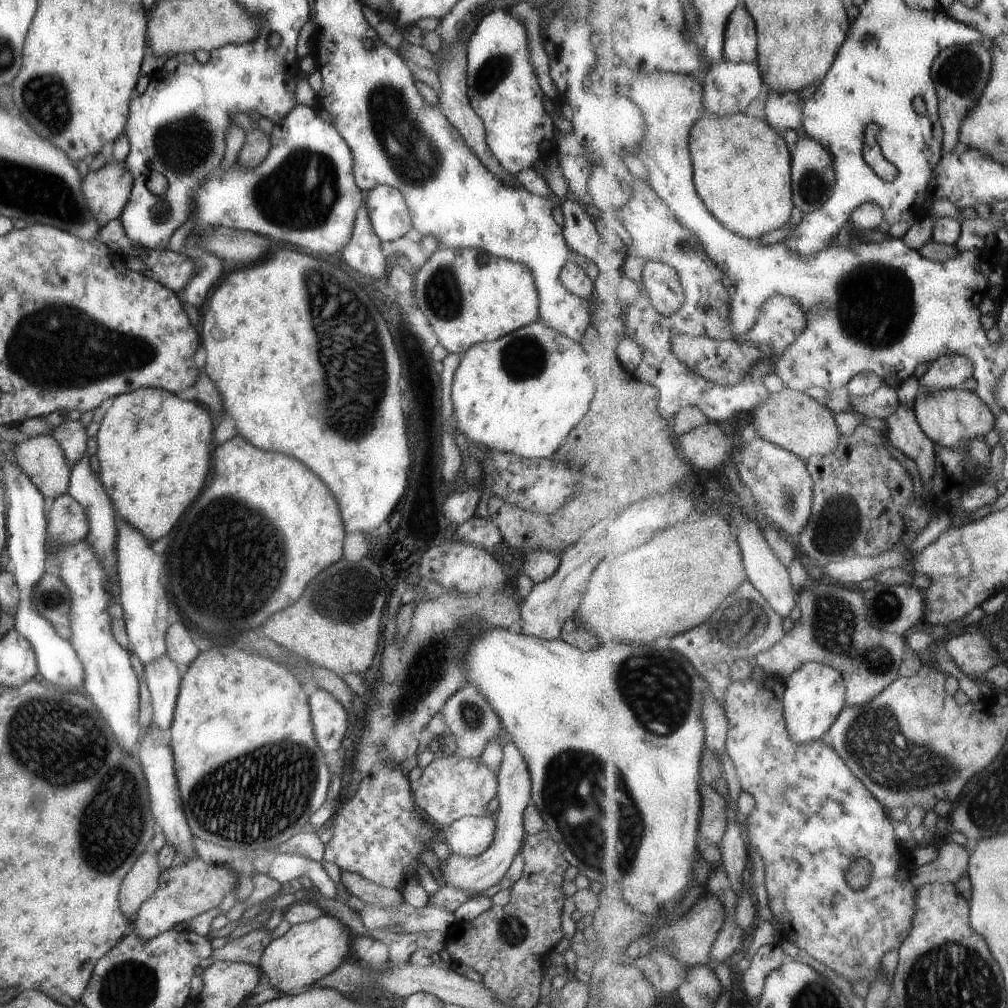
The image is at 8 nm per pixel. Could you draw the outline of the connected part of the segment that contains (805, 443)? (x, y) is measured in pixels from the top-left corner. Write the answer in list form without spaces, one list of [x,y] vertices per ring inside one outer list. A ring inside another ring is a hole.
[[[784,387],[779,393],[772,393],[767,402],[754,410],[751,423],[757,436],[769,439],[807,462],[811,457],[824,457],[838,449],[842,434],[833,414],[823,402],[808,396],[804,391]]]

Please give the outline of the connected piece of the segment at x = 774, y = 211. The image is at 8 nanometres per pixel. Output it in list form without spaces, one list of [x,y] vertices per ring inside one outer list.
[[[745,113],[707,114],[691,131],[690,151],[699,196],[723,226],[748,239],[785,227],[795,205],[791,152],[767,122]]]

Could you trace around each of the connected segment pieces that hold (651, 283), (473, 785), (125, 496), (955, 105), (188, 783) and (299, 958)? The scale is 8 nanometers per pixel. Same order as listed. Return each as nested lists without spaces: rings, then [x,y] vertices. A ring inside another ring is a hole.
[[[659,261],[646,262],[641,280],[645,282],[654,307],[665,316],[674,315],[686,301],[686,292],[678,272]]]
[[[441,755],[422,770],[421,777],[413,784],[414,804],[438,826],[449,826],[463,815],[485,815],[486,804],[496,796],[496,776],[479,758],[459,758]]]
[[[141,387],[118,394],[99,423],[95,438],[101,486],[109,497],[115,517],[121,517],[151,542],[177,526],[183,510],[208,482],[209,444],[214,432],[210,415],[197,402],[185,402],[163,389]]]
[[[961,45],[954,46],[943,51],[938,56],[938,60],[932,66],[933,82],[935,83],[939,105],[939,112],[944,130],[944,141],[942,146],[942,156],[944,157],[957,148],[959,142],[959,130],[970,116],[973,108],[978,106],[978,102],[986,92],[985,88],[990,84],[989,76],[992,73],[992,54],[983,45]]]
[[[216,642],[209,650],[199,651],[188,666],[182,670],[172,719],[167,728],[168,743],[174,756],[177,786],[181,800],[183,800],[182,809],[191,832],[205,842],[213,842],[213,844],[225,846],[229,850],[239,848],[243,852],[259,850],[259,848],[261,850],[273,848],[299,833],[301,827],[308,822],[309,816],[323,804],[326,798],[331,774],[327,769],[328,765],[325,763],[324,754],[333,752],[340,747],[343,734],[347,730],[346,712],[342,704],[339,704],[329,692],[319,688],[306,688],[287,667],[269,657],[256,652],[248,653],[236,649],[229,642]],[[241,806],[251,806],[251,808],[247,808],[247,812],[241,814]]]
[[[324,913],[315,920],[291,925],[285,934],[270,940],[263,950],[259,966],[279,994],[299,994],[343,962],[350,948],[351,935],[350,929],[340,920]]]

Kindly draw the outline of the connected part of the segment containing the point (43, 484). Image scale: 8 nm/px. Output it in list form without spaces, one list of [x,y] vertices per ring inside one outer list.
[[[51,434],[14,444],[16,463],[49,502],[65,494],[70,479],[63,451]]]

